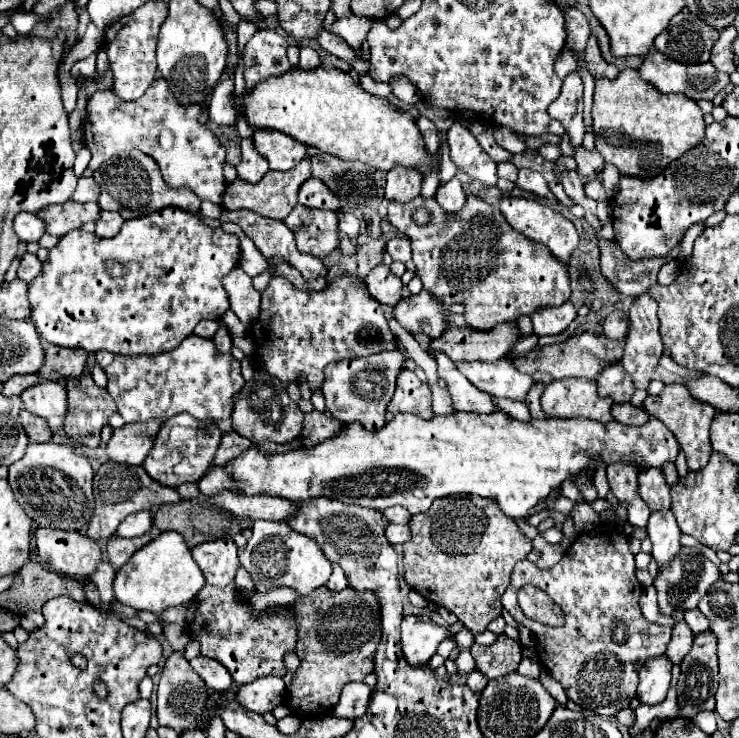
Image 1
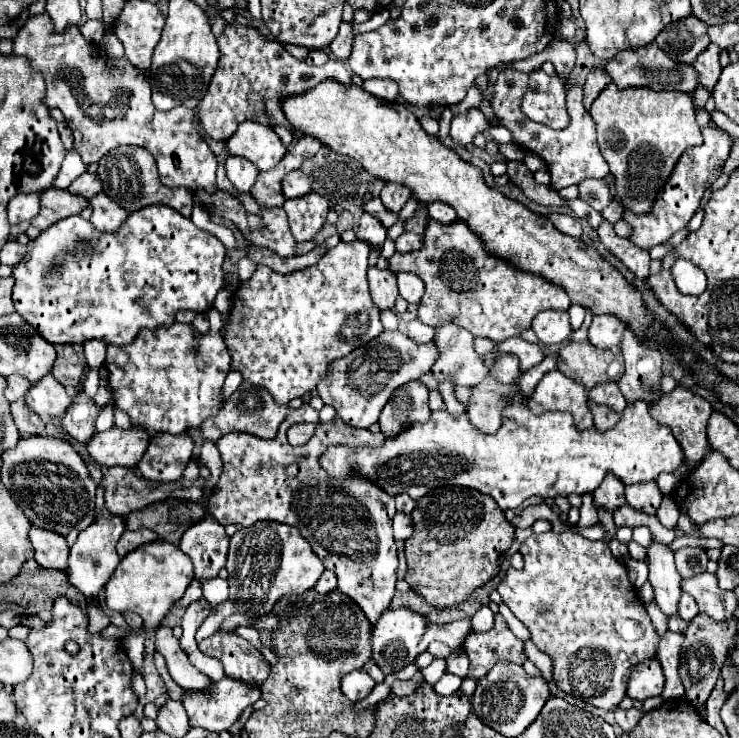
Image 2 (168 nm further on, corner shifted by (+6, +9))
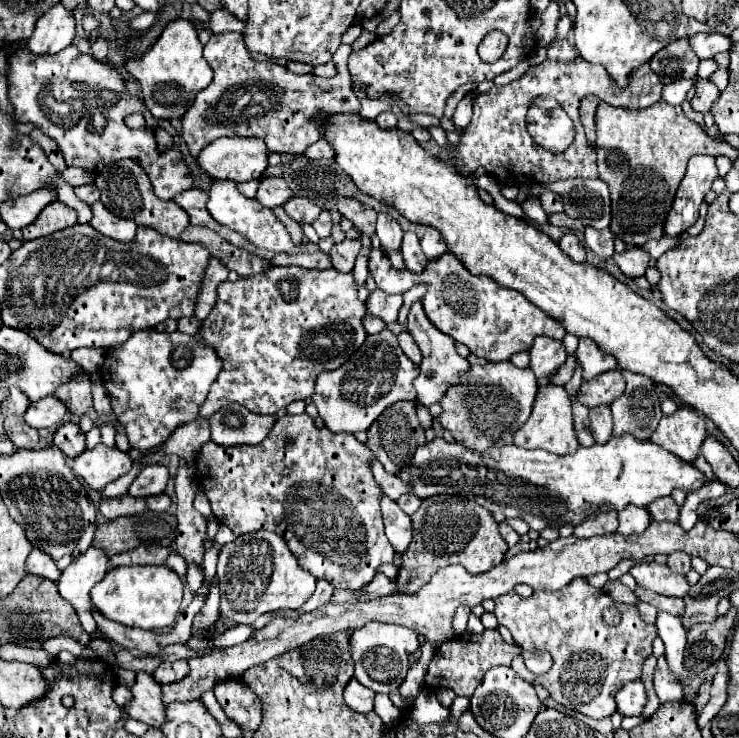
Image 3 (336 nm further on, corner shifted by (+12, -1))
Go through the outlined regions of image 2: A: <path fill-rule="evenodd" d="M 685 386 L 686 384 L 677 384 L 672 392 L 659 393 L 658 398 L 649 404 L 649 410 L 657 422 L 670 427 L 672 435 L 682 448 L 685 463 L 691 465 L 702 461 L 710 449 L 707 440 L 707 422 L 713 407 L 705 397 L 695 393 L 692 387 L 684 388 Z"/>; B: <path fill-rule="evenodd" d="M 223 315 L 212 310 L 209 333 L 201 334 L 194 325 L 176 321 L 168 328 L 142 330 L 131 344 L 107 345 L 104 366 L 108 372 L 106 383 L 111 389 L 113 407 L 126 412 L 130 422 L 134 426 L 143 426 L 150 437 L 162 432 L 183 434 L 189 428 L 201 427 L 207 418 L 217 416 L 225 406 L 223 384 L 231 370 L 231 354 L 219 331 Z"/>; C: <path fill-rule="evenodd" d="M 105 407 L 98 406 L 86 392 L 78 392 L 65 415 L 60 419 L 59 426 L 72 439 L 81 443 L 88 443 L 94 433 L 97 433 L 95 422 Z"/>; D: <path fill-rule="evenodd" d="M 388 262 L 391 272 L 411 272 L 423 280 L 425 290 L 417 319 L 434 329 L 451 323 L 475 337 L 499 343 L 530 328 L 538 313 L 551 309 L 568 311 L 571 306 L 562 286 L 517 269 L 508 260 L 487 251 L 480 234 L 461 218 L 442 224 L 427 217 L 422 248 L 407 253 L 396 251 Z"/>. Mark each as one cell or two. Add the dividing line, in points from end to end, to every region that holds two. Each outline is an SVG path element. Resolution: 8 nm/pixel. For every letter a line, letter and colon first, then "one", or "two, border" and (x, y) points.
A: one
B: one
C: one
D: one

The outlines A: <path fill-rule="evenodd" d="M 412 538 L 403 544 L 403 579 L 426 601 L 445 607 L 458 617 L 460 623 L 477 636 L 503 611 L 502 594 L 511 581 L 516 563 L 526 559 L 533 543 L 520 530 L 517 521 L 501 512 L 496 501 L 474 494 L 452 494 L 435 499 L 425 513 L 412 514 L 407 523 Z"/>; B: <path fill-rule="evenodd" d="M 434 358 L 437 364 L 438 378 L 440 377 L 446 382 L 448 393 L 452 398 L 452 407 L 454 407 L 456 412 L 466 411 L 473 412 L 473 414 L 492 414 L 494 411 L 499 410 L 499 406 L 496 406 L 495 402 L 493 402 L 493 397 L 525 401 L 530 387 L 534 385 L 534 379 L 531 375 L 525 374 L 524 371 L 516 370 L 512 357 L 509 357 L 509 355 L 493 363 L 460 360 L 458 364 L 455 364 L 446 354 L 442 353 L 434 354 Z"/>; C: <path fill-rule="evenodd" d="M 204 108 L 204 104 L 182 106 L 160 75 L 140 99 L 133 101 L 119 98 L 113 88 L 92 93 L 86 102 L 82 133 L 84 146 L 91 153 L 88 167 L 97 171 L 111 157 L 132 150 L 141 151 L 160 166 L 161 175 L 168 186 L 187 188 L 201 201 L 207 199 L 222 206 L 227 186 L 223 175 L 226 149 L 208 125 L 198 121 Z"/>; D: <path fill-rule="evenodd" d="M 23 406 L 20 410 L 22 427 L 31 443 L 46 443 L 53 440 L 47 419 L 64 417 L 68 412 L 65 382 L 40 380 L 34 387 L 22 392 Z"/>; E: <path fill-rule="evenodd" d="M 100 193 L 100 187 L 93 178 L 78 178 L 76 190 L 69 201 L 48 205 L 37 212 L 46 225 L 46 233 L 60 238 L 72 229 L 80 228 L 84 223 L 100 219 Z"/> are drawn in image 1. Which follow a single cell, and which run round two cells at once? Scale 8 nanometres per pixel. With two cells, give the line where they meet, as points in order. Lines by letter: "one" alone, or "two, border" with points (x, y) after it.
A: one
B: two, border (456, 364), (455, 366), (476, 387), (493, 396)
C: one
D: two, border (22, 408), (41, 416), (45, 420)
E: two, border (71, 199), (78, 202), (97, 202)

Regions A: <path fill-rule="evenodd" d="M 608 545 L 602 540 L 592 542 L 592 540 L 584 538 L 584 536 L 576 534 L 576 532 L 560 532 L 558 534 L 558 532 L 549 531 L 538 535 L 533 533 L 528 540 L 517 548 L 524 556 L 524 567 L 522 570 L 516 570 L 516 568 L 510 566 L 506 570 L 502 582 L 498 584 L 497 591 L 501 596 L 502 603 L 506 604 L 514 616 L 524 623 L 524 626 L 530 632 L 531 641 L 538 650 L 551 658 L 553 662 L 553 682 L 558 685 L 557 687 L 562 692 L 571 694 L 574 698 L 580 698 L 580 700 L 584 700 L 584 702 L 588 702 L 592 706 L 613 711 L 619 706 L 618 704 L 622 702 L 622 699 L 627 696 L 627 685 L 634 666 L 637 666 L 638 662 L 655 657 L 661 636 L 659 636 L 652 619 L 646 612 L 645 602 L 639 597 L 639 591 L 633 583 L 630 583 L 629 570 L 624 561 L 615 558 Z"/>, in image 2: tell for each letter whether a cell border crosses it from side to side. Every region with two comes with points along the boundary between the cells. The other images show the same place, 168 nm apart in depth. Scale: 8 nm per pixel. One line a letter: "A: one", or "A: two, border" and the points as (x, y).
A: one

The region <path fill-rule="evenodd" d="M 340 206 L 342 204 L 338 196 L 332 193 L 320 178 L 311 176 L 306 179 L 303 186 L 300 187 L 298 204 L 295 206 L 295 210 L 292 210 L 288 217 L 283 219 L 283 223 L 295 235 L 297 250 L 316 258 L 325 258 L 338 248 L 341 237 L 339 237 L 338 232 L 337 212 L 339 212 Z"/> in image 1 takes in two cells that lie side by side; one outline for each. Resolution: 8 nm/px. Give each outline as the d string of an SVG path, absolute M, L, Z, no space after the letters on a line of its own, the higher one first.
M309 177L303 186L300 187L298 194L298 204L311 209L325 209L339 212L341 201L338 196L330 191L329 187L320 178Z
M297 204L295 210L283 219L295 235L297 250L316 258L325 258L338 248L341 237L338 232L337 212L311 209Z

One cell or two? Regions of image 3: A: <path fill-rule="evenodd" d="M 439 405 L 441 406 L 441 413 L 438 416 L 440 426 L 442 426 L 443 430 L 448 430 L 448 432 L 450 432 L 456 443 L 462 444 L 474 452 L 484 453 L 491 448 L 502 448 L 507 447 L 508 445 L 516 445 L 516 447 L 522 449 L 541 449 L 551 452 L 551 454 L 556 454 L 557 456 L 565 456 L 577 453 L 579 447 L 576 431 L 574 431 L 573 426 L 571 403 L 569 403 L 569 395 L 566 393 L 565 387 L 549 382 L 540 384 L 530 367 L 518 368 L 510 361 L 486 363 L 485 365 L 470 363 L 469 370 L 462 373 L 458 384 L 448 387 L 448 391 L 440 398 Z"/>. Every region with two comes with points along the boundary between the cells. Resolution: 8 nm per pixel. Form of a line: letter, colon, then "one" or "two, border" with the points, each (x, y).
A: two, border (540, 384), (531, 407), (531, 412), (513, 436), (513, 444)

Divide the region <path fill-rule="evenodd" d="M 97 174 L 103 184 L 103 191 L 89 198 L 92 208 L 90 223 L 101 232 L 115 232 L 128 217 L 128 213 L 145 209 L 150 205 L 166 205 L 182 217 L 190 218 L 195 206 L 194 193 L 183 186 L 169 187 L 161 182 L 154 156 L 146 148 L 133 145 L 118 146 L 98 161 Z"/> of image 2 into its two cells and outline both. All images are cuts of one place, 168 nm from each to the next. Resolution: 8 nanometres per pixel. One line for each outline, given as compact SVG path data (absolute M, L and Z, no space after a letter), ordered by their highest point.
M133 145L118 146L98 161L97 174L103 184L103 192L127 213L145 209L150 205L166 205L182 217L190 218L195 206L194 193L183 186L169 187L161 182L154 156L146 148Z
M103 191L89 198L92 208L90 223L101 232L115 232L128 217L126 210L113 202Z

